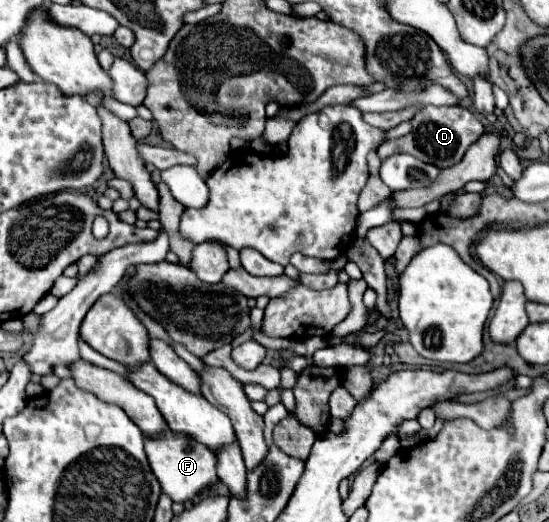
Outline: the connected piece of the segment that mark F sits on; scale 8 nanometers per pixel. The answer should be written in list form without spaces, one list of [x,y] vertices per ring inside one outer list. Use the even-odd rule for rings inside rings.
[[[166,430],[162,438],[158,440],[146,440],[146,454],[150,460],[150,466],[162,486],[162,492],[166,492],[172,502],[186,504],[194,500],[204,488],[218,482],[218,460],[216,454],[212,454],[206,446],[200,446],[200,442]]]

